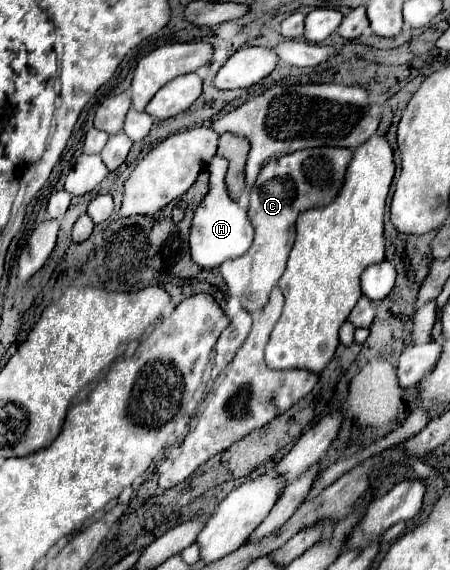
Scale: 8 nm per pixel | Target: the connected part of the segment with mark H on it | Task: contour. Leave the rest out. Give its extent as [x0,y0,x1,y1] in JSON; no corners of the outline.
[190,156,254,268]

